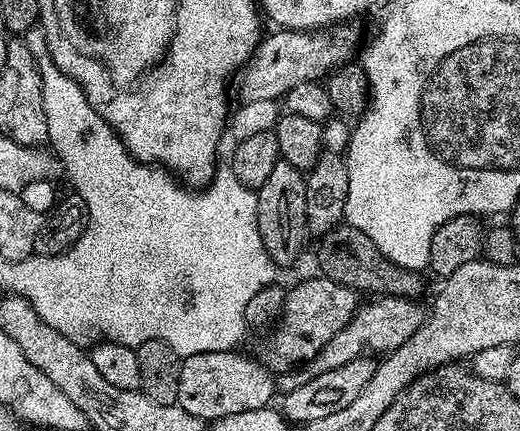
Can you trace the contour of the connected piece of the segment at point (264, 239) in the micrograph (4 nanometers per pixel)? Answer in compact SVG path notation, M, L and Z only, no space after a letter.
M280 160L273 167L269 179L261 183L255 199L255 225L259 228L261 243L276 267L291 265L303 249L303 240L309 237L305 215L305 191L307 179L304 170L293 167L288 161Z

